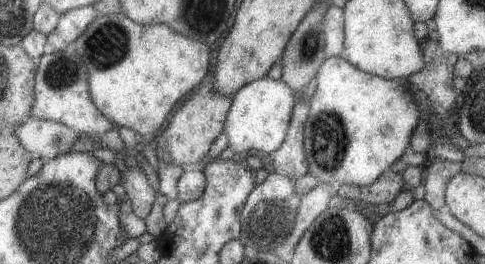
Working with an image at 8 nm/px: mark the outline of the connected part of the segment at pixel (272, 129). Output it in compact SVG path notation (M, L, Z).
M262 77L241 86L232 96L230 108L226 113L223 131L228 139L228 146L244 158L256 154L269 157L284 140L288 123L291 119L291 110L295 101L293 90L282 79Z

